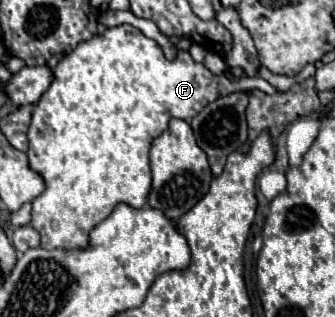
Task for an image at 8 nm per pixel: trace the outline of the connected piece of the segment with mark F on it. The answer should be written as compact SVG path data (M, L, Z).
M132 25L106 29L104 35L92 37L70 51L54 69L50 89L34 107L28 129L28 163L30 169L42 175L46 189L32 201L32 227L42 237L44 249L86 249L90 231L102 223L118 203L144 207L150 193L150 147L156 137L168 129L172 117L190 121L210 101L234 91L260 89L268 95L279 93L262 77L232 81L226 75L212 75L202 63L194 63L188 51L178 53L178 61L166 61L158 43L148 39Z

